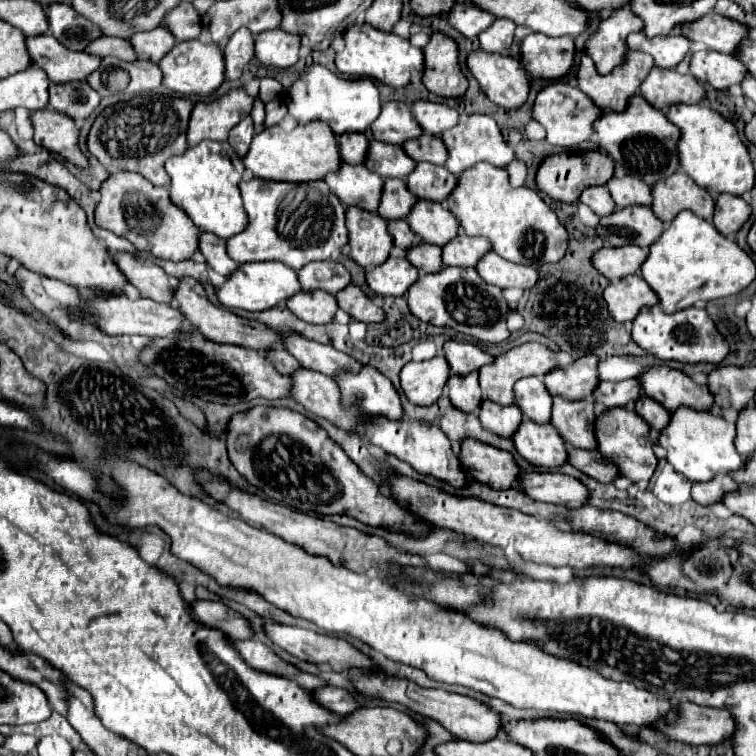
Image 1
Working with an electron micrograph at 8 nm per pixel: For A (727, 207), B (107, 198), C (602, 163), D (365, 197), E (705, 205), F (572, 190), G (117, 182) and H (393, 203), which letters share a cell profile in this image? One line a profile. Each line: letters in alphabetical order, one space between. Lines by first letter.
A
B G
C F
D
E
H

